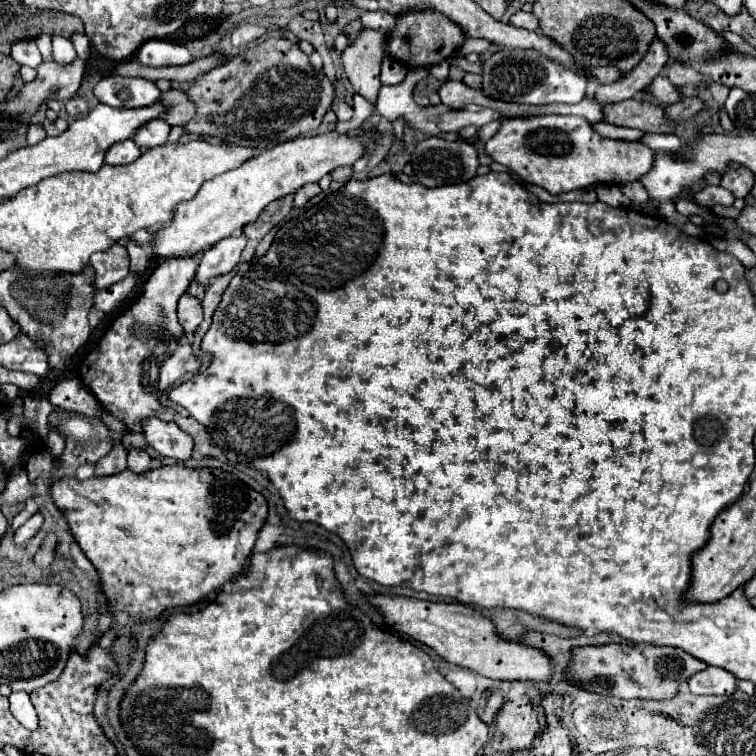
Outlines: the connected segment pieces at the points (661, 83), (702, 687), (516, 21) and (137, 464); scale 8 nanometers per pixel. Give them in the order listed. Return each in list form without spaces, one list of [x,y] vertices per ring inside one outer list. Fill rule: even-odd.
[[[662,75],[656,76],[650,84],[649,89],[655,100],[660,104],[670,105],[682,99],[682,94],[679,90],[669,81],[667,77]]]
[[[708,666],[688,678],[688,688],[692,694],[732,694],[736,690],[736,678],[724,668]]]
[[[516,12],[512,18],[510,18],[510,24],[512,26],[518,26],[518,28],[524,28],[524,30],[532,30],[536,32],[540,28],[540,22],[538,18],[532,14],[532,12]]]
[[[130,450],[128,452],[128,468],[136,474],[144,474],[154,470],[154,460],[144,450]]]

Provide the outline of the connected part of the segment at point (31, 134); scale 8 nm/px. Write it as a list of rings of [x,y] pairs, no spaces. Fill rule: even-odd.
[[[30,124],[28,126],[28,144],[38,144],[46,138],[46,132],[40,124]]]

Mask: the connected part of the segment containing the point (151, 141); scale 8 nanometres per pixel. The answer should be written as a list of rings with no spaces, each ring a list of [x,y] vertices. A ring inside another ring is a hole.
[[[162,118],[158,120],[152,120],[148,122],[144,128],[138,130],[138,134],[134,136],[134,142],[138,146],[148,146],[148,148],[154,148],[154,146],[160,146],[168,140],[168,134],[170,134],[170,124]]]

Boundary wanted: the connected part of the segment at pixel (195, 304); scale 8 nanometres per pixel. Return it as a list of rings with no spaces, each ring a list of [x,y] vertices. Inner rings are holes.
[[[184,294],[178,302],[178,320],[184,328],[184,332],[194,334],[196,328],[202,322],[202,304],[198,302],[198,298],[192,298],[188,294]]]

